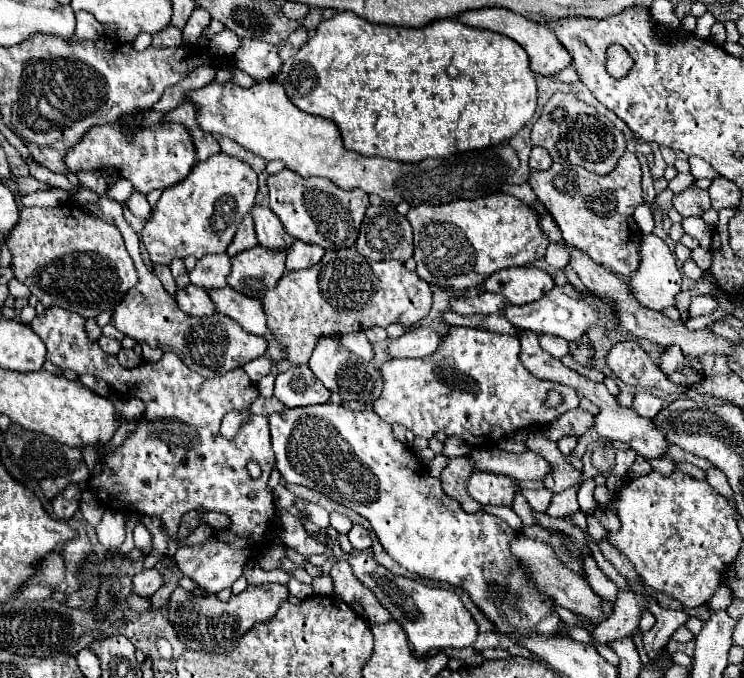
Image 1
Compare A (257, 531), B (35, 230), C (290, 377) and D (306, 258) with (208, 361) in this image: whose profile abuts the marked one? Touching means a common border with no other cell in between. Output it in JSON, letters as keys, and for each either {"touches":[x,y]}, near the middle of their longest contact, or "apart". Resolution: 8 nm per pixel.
{"A":{"touches":[205,376]},"B":{"touches":[130,288]},"C":"apart","D":"apart"}

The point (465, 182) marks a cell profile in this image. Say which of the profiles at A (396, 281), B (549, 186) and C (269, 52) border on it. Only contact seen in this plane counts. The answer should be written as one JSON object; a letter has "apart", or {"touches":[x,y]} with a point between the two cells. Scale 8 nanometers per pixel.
{"A":"apart","B":"apart","C":{"touches":[265,80]}}

